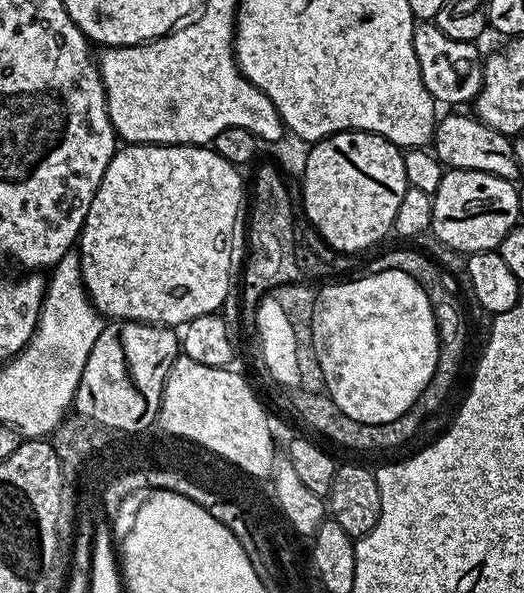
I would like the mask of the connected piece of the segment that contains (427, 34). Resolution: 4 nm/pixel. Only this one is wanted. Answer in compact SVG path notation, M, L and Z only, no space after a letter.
M425 20L414 25L413 43L415 60L419 60L419 72L427 92L431 92L434 103L446 102L449 108L457 108L460 102L472 103L481 90L483 80L483 54L472 42L451 40L432 21Z

